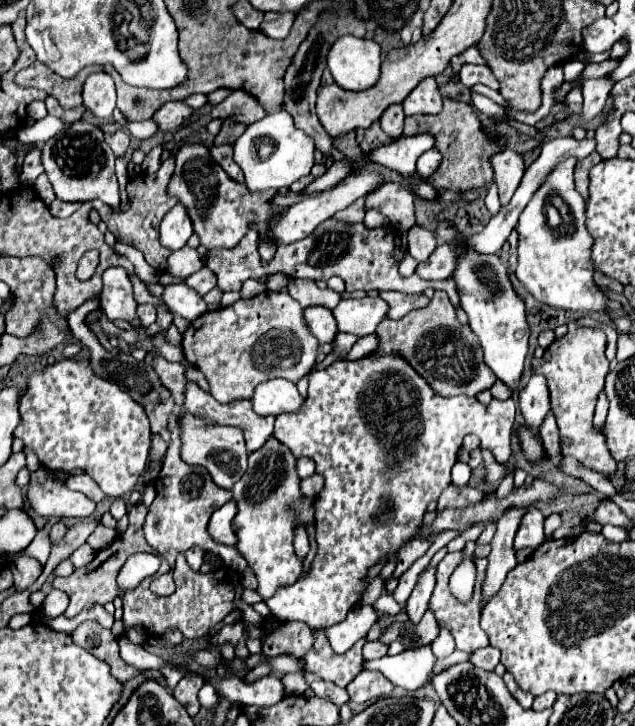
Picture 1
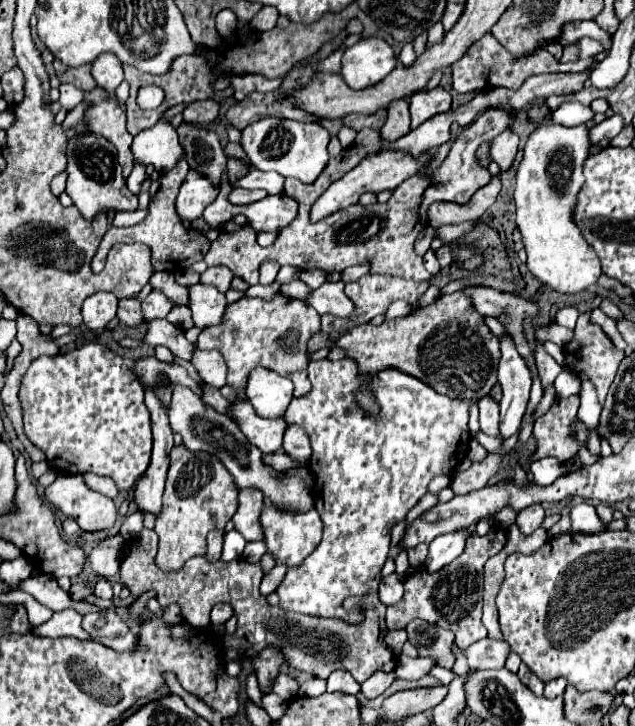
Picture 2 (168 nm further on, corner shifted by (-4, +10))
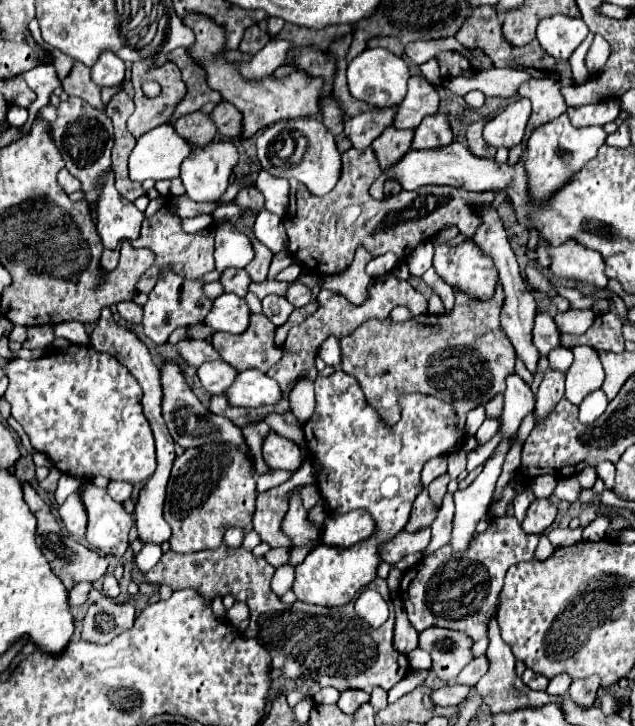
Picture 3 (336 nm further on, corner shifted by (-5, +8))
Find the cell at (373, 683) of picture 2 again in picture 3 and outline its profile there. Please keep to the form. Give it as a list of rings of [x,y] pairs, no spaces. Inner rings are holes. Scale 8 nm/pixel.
[[[375,688],[375,692],[371,692],[371,706],[375,708],[375,710],[381,710],[381,708],[385,708],[387,706],[387,690],[383,690],[383,688]]]

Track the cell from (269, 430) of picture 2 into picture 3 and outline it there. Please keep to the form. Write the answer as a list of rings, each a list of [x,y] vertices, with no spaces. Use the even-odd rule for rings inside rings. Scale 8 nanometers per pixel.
[[[269,432],[263,442],[263,460],[269,468],[283,468],[283,470],[297,470],[301,466],[301,452],[299,446],[289,440],[279,436],[277,432]]]

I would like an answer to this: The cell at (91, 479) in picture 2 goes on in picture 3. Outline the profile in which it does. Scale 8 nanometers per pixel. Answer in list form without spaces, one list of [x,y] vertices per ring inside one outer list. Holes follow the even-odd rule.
[[[109,482],[109,486],[107,486],[109,496],[117,502],[125,502],[131,496],[131,490],[133,490],[133,486],[127,482]]]

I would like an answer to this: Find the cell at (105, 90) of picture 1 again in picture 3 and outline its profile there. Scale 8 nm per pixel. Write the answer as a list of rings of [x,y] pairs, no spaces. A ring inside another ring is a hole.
[[[103,52],[91,68],[91,78],[99,86],[119,86],[125,78],[125,62],[113,52]]]

